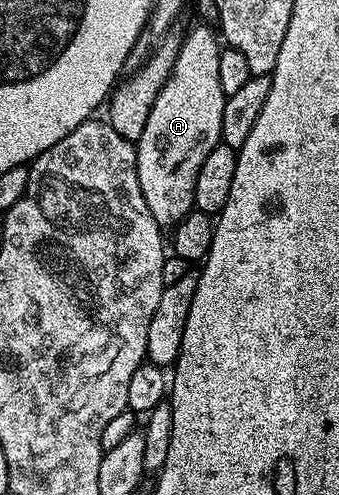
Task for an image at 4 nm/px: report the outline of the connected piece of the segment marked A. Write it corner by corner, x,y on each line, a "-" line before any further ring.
196,24
188,35
183,35
172,75
166,80
162,92
158,92
158,100
154,100
154,108
150,108
150,120
146,120
140,141
135,143
138,184
142,188
142,196
146,196
150,216
154,216
162,228
178,225
194,209
194,180
198,180
198,168
202,168
202,160
210,156
212,149
221,145
222,108
226,97
222,84
218,84
221,49
221,39
211,25

